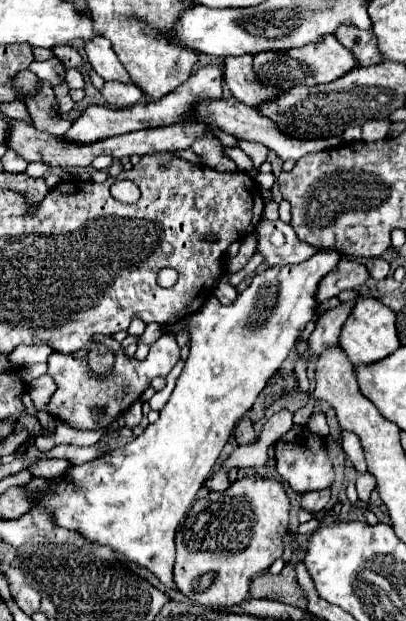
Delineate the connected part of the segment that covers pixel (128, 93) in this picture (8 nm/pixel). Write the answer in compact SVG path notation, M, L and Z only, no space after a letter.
M105 82L101 94L115 108L133 106L143 96L143 92L135 84L121 84L121 82Z

